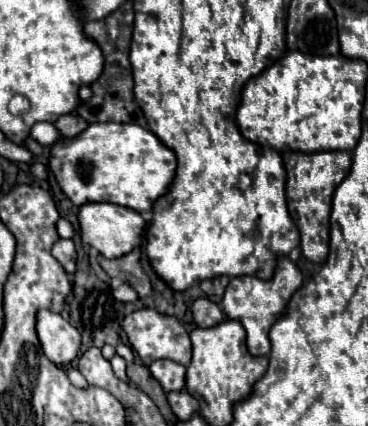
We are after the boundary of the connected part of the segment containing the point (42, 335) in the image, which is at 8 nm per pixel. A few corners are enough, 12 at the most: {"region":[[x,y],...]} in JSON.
{"region":[[39,311],[37,335],[57,367],[81,349],[79,331],[61,315]]}

